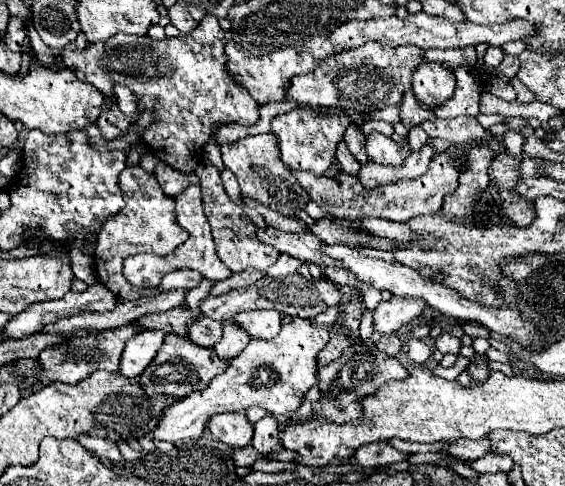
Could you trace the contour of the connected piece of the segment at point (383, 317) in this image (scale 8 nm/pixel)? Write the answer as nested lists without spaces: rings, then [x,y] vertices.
[[[392,296],[390,300],[382,300],[374,310],[374,330],[380,334],[392,334],[402,324],[408,324],[412,318],[420,316],[428,304],[418,298],[408,296]]]

